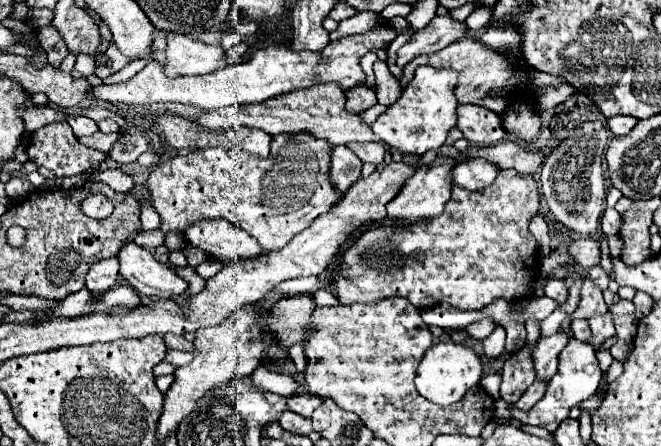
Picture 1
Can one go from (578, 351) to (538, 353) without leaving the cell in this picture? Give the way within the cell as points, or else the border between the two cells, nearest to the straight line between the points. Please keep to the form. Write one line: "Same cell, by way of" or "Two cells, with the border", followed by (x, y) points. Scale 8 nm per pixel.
Two cells, with the border (547, 380), (553, 378), (557, 373), (560, 353), (565, 349), (565, 346), (569, 345), (573, 336)

